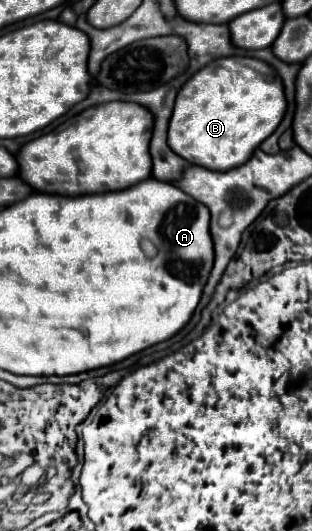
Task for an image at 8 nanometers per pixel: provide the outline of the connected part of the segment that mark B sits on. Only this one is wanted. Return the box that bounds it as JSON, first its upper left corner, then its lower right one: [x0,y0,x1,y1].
[168,58,286,172]

